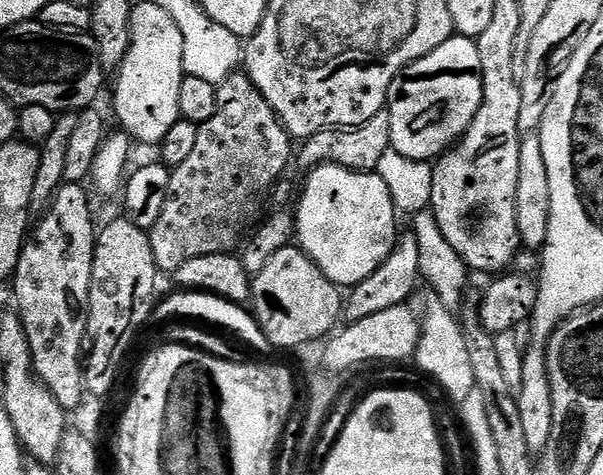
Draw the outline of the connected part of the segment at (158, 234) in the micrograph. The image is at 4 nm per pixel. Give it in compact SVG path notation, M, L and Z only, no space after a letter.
M246 73L231 74L224 82L218 83L218 88L217 112L213 112L213 117L199 126L197 144L191 155L171 170L164 208L161 209L161 216L155 226L149 231L153 260L163 272L173 272L181 268L181 264L197 260L197 256L238 251L241 246L239 237L243 233L246 235L264 217L263 205L267 202L267 193L278 184L287 165L293 162L291 135L283 127L273 108L269 108L269 100L265 100L261 92L257 92L253 80L249 80Z

